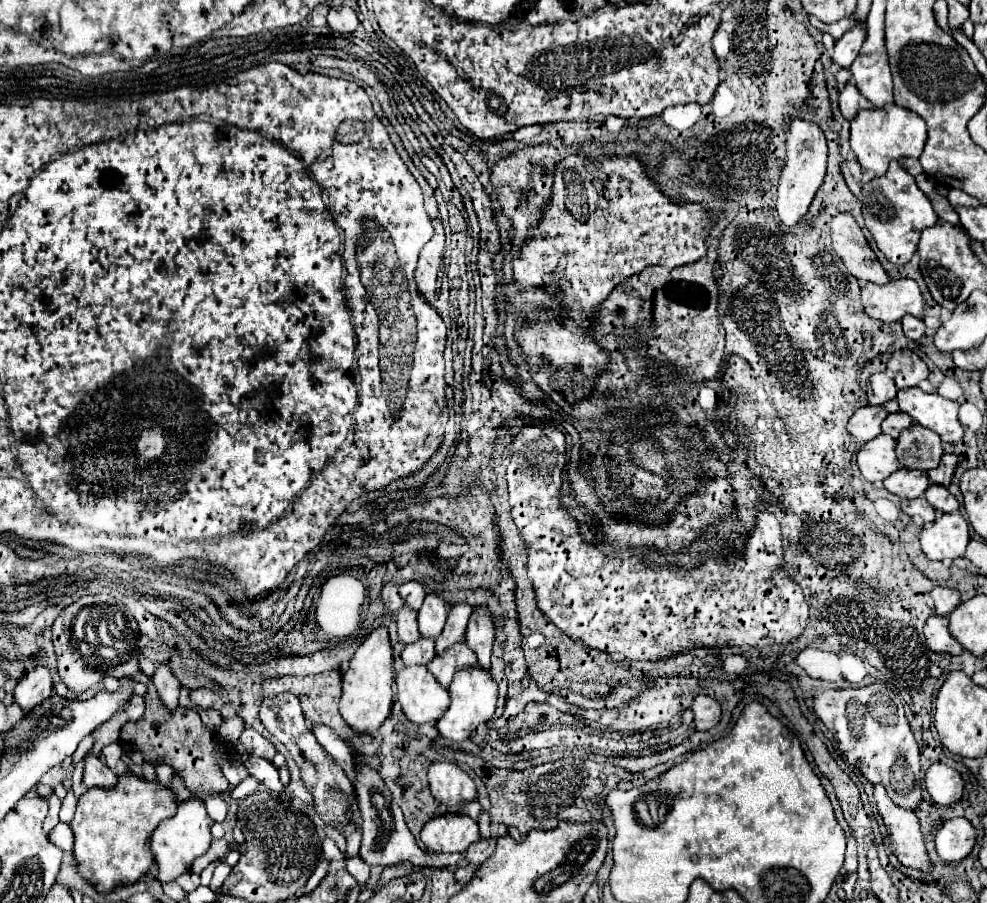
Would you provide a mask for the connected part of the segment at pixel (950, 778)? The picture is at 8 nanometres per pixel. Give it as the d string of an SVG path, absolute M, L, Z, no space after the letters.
M935 762L925 772L925 788L935 804L949 806L963 796L963 780L959 772L945 766L943 762Z

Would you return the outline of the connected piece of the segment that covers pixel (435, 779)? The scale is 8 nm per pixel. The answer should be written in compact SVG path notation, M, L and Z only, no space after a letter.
M437 762L429 768L429 782L433 798L451 814L453 806L463 806L477 800L475 784L467 772L451 762Z

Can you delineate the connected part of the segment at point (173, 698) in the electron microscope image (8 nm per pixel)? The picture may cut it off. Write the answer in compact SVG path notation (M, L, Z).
M163 664L155 670L155 676L153 676L153 684L159 692L159 698L163 700L163 706L169 708L169 710L175 710L177 708L177 700L179 700L179 680L171 674L169 666Z

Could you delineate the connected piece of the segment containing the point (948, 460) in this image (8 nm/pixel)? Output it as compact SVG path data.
M943 454L941 456L941 462L935 470L929 470L929 480L933 484L941 484L941 486L949 486L951 482L951 476L953 476L953 470L955 470L955 464L957 464L957 456L955 454Z

